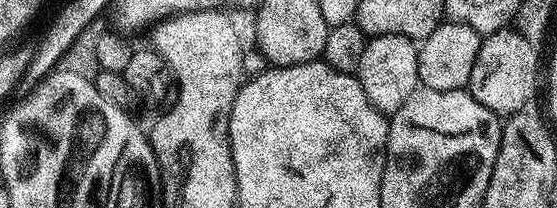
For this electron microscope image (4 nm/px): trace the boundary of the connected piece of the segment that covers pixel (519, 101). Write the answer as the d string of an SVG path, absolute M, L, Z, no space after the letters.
M503 28L497 30L495 34L487 34L483 37L482 47L476 56L476 64L472 64L472 76L468 92L484 108L488 108L493 114L499 116L509 116L518 113L519 110L525 110L531 105L530 97L534 94L538 82L540 86L540 66L538 70L539 51L529 42L524 40L524 36L518 34L517 29Z

